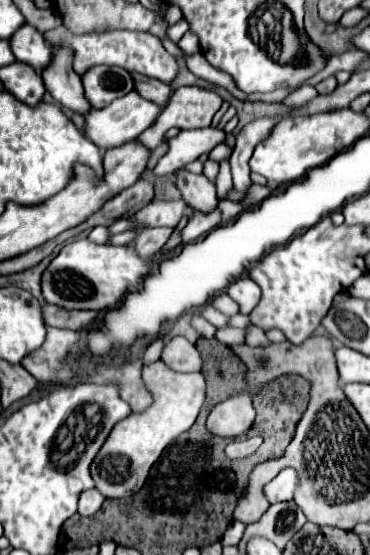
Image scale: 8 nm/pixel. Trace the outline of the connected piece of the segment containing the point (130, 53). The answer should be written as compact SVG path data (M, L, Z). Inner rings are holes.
M58 26L50 32L44 34L46 42L50 44L66 44L74 50L74 70L86 72L90 66L98 66L98 64L106 64L106 66L120 66L126 68L128 72L138 72L150 78L158 78L166 84L170 84L178 72L176 60L166 52L166 48L162 46L160 38L150 34L150 32L130 32L130 30L114 30L114 32L102 32L102 34L82 34L82 36L74 36L70 32L66 32L66 28Z

